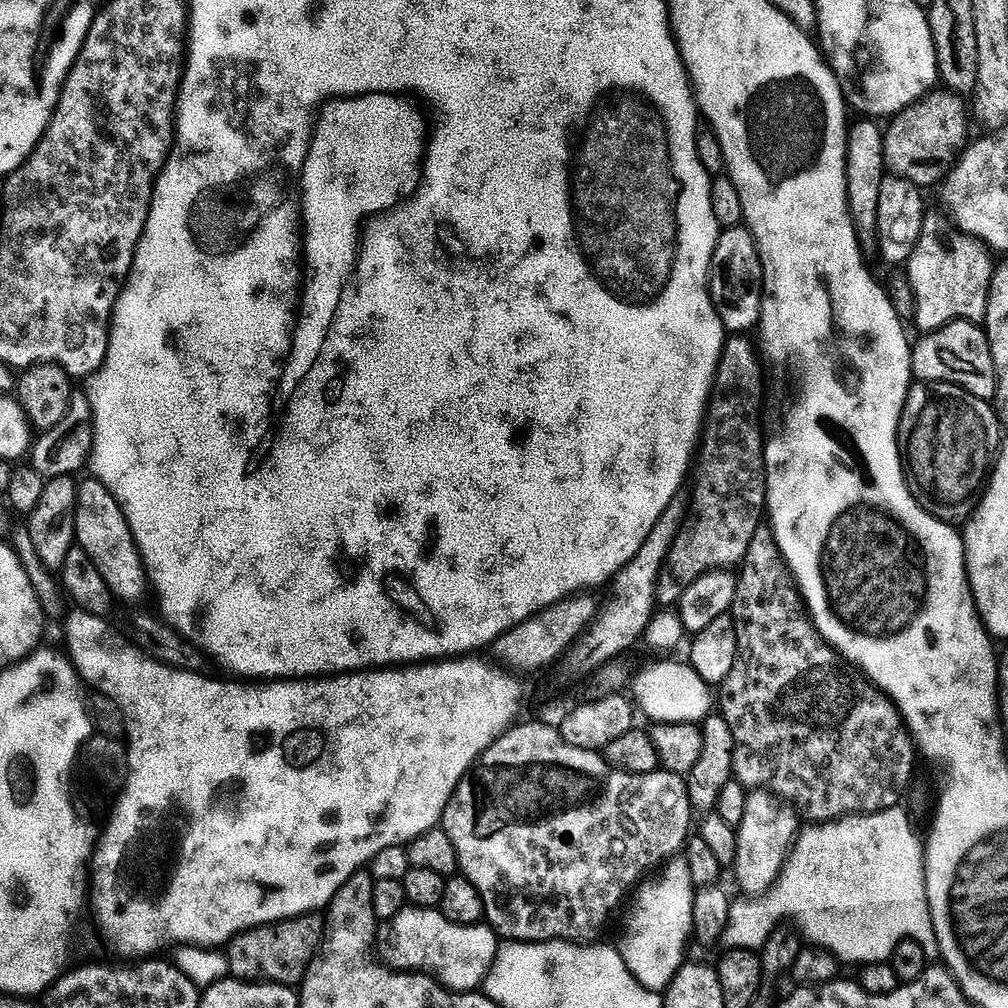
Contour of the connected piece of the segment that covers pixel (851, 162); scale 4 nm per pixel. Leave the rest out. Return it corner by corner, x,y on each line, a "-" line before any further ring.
860,118
848,129
848,149
846,150
846,194
848,195
848,213
852,216
852,225
856,228
856,237
860,251
865,254
877,251
878,202
881,197
883,180
886,177
884,163
885,129
879,128
872,118

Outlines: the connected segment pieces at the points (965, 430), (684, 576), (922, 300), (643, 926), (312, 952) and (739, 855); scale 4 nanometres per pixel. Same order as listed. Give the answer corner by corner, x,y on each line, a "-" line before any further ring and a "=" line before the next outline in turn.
913,383
900,415
896,441
900,443
900,461
910,494
934,518
953,526
971,520
986,491
994,467
994,444
991,436
1000,432
1002,421
991,403
953,384
=
744,334
729,335
716,367
710,407
706,412
707,427
716,428
716,432
703,437
698,452
700,469
696,472
696,485
692,488
692,504
690,500
680,533
660,571
656,599
664,606
679,605
686,589
707,572
732,566
728,564
743,564
746,550
750,550
750,538
754,538
754,530
762,526
766,516
766,432
760,429
766,372
757,345
753,341
752,345
748,339
=
925,215
920,240
906,263
908,281
916,295
914,324
924,334
937,332
955,320
980,322
988,314
986,294
992,285
993,253
981,240
953,228
953,221
947,215
=
682,858
667,861
656,875
645,879
635,889
618,951
643,988
663,993
686,963
684,951
688,948
688,940
690,944
693,939
692,915
697,889
692,883
690,866
=
320,914
295,916
239,932
226,945
228,971
237,980
299,985
316,959
325,935
326,920
=
769,790
749,791
746,814
736,829
736,880
745,897
758,898
772,888
802,831
802,820
787,800

